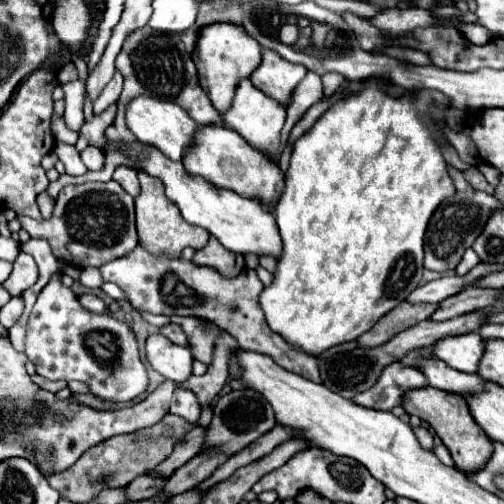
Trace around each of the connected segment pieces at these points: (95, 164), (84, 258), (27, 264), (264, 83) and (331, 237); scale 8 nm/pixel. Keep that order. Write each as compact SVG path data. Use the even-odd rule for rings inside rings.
M87 146L81 152L81 160L89 170L103 170L103 166L105 166L105 154L101 154L101 150L97 150L93 146Z
M115 180L65 186L55 202L55 210L49 220L37 222L27 216L21 216L19 220L31 234L31 238L45 238L59 260L79 270L87 266L99 268L101 264L129 254L139 244L133 198Z
M21 252L17 256L17 260L13 262L13 272L11 276L7 278L7 290L15 296L21 294L21 290L25 292L29 286L33 286L39 278L39 270L37 270L37 264L33 260L33 256ZM21 282L23 282L23 288L21 288Z
M263 50L261 54L261 64L255 68L249 80L269 98L285 104L295 86L305 78L307 68L303 64L287 62L275 50Z
M377 78L365 80L365 84L367 84L365 90L361 90L359 94L349 94L347 98L337 100L335 104L331 104L331 108L315 122L315 126L311 130L307 130L295 142L295 148L293 148L293 154L291 154L291 166L285 174L285 190L283 190L279 202L277 202L277 206L273 208L273 216L275 216L275 222L277 222L277 228L279 228L279 234L281 234L281 240L283 240L283 252L277 258L277 266L275 266L275 272L273 272L273 282L263 288L263 292L259 296L259 304L261 304L261 310L265 312L265 320L267 320L269 328L273 332L283 336L285 342L289 342L289 346L293 346L297 350L303 350L305 354L315 356L315 358L319 358L325 350L329 350L337 344L355 340L361 334L365 334L365 330L371 330L373 322L377 322L377 318L385 316L389 310L393 310L399 302L403 302L419 286L419 280L423 276L423 238L425 238L427 222L429 222L433 210L441 204L441 200L453 196L453 192L455 192L455 186L453 186L453 180L447 174L447 162L441 156L439 144L437 144L435 136L429 132L429 128L421 122L419 114L429 114L429 104L435 102L445 112L443 126L439 128L441 136L445 136L443 128L463 130L465 112L463 110L453 110L449 106L449 100L445 96L441 96L439 92L433 92L433 90L419 90L419 92L415 92L415 96L391 98L389 94L385 94L377 86L379 84Z

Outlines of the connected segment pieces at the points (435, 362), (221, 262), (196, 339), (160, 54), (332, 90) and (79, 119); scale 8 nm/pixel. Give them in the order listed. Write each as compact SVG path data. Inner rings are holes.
M437 356L423 358L417 368L425 374L429 386L445 390L445 392L455 392L455 394L475 394L483 388L483 382L479 374L465 374L459 370L449 368L443 360Z
M213 235L203 250L195 252L193 264L209 266L225 278L235 278L235 274L241 274L241 270L245 270L243 254L233 254L231 250L225 249Z
M171 316L171 322L179 324L185 330L193 358L203 362L203 364L209 364L213 358L215 338L221 330L217 326L213 326L211 322L195 318L195 316L185 316L185 318L183 316Z
M149 26L133 32L125 44L121 54L117 56L115 62L117 70L125 76L125 86L121 92L121 102L119 102L119 112L117 118L113 120L113 124L107 128L107 138L115 140L115 142L138 142L137 138L133 138L133 134L127 130L125 126L125 104L143 94L143 96L153 96L153 98L161 98L161 100L171 100L177 102L183 110L189 112L189 116L197 122L197 124L219 124L223 122L223 116L217 114L217 110L213 108L211 100L207 98L207 94L201 90L199 80L197 80L197 68L193 66L191 56L187 54L181 38L177 34L165 34L165 32L157 32Z
M329 72L329 74L323 74L321 76L323 78L323 88L325 88L325 100L329 98L329 94L331 96L335 96L337 94L337 90L339 90L339 86L345 82L345 78L341 76L341 74L337 74L337 72Z
M79 80L63 84L65 92L65 110L63 118L67 122L67 128L73 131L79 131L79 126L83 124L83 106L85 88Z

